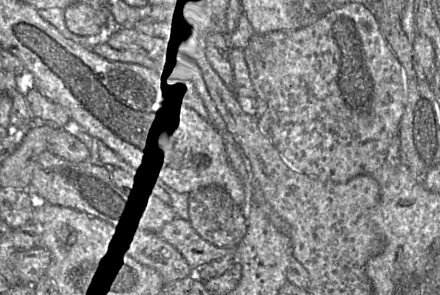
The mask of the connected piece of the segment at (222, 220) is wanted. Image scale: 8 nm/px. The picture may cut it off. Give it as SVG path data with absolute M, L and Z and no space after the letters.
M211 185L203 187L189 194L188 221L194 230L206 241L219 248L236 248L247 233L247 221L243 214L242 206L237 205L231 196L220 186Z

